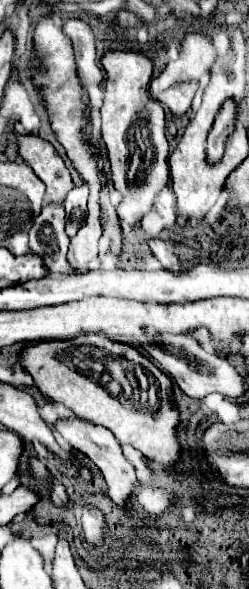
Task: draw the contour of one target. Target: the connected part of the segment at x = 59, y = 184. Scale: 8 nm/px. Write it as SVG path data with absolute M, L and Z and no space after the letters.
M18 135L18 157L16 161L26 163L46 185L46 201L64 201L72 187L72 177L56 153L54 145L38 135Z

